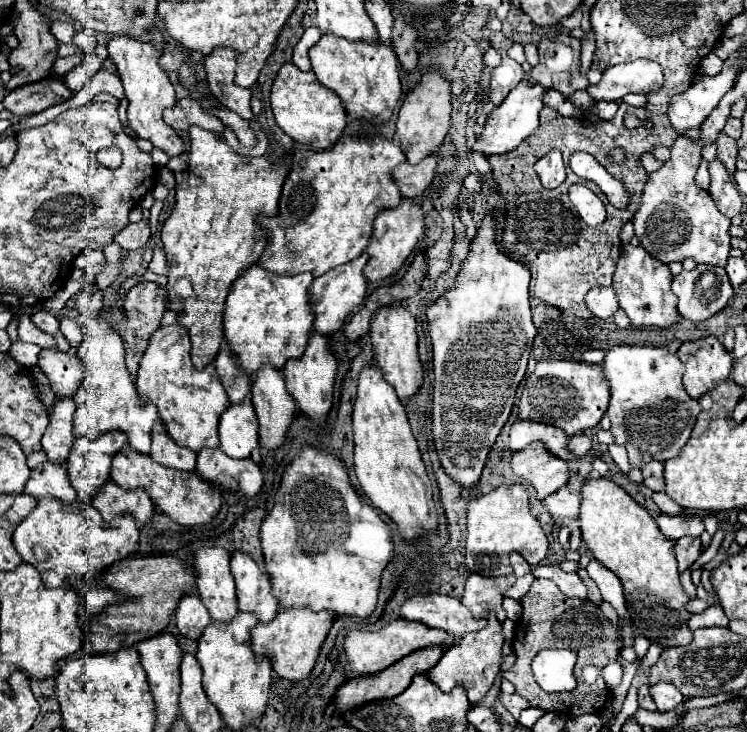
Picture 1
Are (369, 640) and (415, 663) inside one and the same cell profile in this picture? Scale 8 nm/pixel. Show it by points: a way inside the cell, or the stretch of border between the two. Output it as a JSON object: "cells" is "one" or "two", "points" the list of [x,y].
{"cells":"two","points":[[373,673],[389,668],[389,665],[396,664],[403,657],[409,656],[409,653],[417,652],[417,649],[436,645]]}

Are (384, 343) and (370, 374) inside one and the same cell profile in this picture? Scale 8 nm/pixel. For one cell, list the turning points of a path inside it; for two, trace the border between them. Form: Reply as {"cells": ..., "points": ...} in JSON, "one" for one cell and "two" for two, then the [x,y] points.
{"cells":"two","points":[[374,360],[381,368],[384,380],[395,388],[397,395],[404,404]]}

